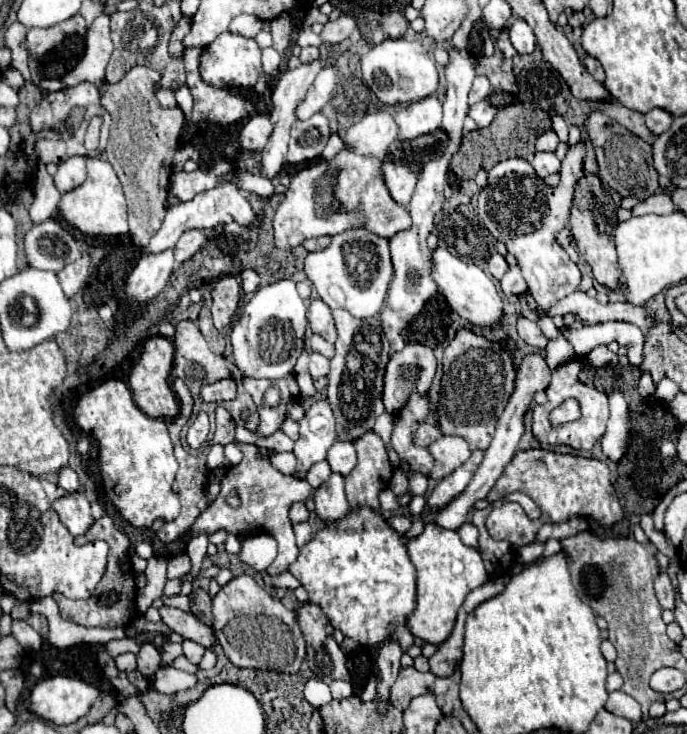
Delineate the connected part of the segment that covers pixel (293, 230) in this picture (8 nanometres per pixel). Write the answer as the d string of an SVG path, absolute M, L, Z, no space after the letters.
M344 147L332 161L318 161L312 167L302 169L294 175L290 189L284 193L284 199L274 215L274 243L278 249L294 249L304 243L304 239L316 239L322 235L338 235L340 231L348 231L348 227L368 227L374 235L382 239L392 239L396 233L406 231L412 225L406 207L400 207L392 195L388 195L388 187L384 187L384 175L380 175L382 161L372 159L368 155L356 155L352 149Z

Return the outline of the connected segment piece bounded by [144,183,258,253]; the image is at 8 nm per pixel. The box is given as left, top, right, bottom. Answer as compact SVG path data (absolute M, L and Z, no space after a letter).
M224 183L224 185L218 185L218 187L210 189L210 191L198 193L194 199L190 199L186 203L180 203L176 207L170 207L166 211L166 219L164 219L160 231L150 239L150 243L144 247L144 251L146 253L166 251L166 249L170 249L170 247L176 245L176 241L180 239L180 235L184 231L190 231L190 229L206 229L208 225L224 225L224 223L230 223L230 221L236 221L236 223L242 223L242 225L250 225L250 221L252 221L256 225L258 215L250 207L246 195L234 183Z

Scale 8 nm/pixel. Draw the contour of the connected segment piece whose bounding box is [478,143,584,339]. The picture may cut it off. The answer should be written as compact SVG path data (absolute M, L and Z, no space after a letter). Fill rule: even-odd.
M578 143L568 149L562 161L562 179L558 187L548 187L540 177L536 177L532 165L524 159L506 159L494 165L488 173L488 185L478 195L478 215L486 229L506 245L506 249L516 257L522 275L534 295L540 309L540 329L550 339L556 339L552 319L544 313L568 293L578 291L582 275L578 265L568 257L568 253L556 243L556 235L566 227L572 207L572 193L576 181L582 177L584 161L584 143ZM516 161L516 169L514 169Z

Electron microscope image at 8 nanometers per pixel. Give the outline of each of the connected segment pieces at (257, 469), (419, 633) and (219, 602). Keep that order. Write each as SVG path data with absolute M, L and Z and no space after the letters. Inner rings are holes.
M236 443L242 453L244 459L240 465L234 465L226 471L226 477L222 479L222 489L220 495L216 497L216 501L196 517L196 521L192 523L188 537L184 537L184 541L196 537L196 535L212 535L218 529L226 529L228 533L236 533L236 535L256 535L256 533L270 533L277 541L278 554L274 562L267 568L268 575L282 575L288 571L288 567L296 561L298 557L298 545L296 545L296 537L294 537L294 529L292 529L292 521L288 517L290 507L294 503L306 503L308 497L312 495L312 487L308 481L290 477L290 475L282 475L278 469L274 469L266 459L262 459L258 455L258 445L248 445L248 443ZM230 491L238 493L240 505L238 507L230 507L228 497Z
M426 523L424 533L408 543L408 555L418 571L418 605L408 617L408 627L414 637L440 645L450 635L466 595L488 581L482 557L474 547L464 545L456 531L442 529L436 523Z
M250 575L234 577L212 599L212 629L220 637L226 657L236 667L268 669L278 673L298 673L304 661L304 637L296 623L296 613L270 597Z

